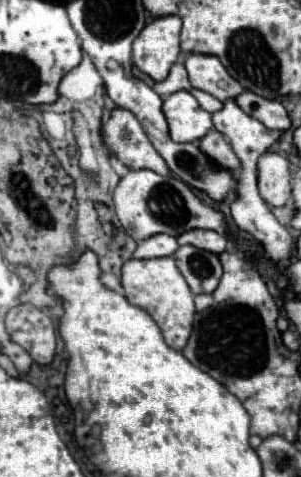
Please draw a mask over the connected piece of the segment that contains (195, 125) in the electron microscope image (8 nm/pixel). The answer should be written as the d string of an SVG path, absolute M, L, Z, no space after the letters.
M179 90L169 96L169 130L175 142L201 140L211 128L211 114L199 106L191 92Z

